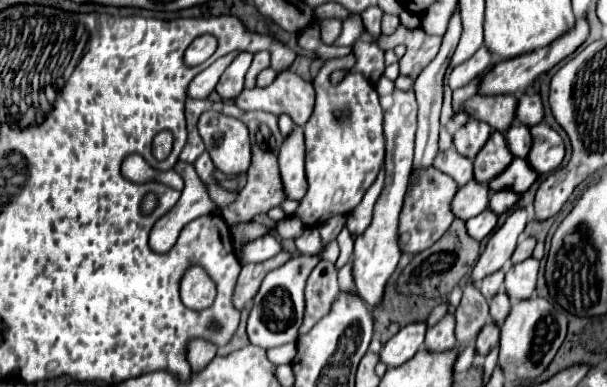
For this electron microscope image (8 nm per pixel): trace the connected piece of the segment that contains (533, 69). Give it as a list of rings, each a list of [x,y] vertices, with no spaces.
[[[578,18],[576,20],[576,26],[574,30],[570,30],[568,34],[564,34],[562,38],[558,38],[558,42],[552,42],[550,46],[542,48],[542,50],[534,50],[530,54],[524,54],[520,58],[512,58],[512,60],[506,60],[506,62],[498,62],[492,70],[488,70],[480,84],[478,84],[478,94],[516,94],[516,92],[524,92],[542,72],[550,70],[552,66],[556,66],[560,60],[564,60],[566,56],[570,56],[588,36],[588,24],[584,18]]]

